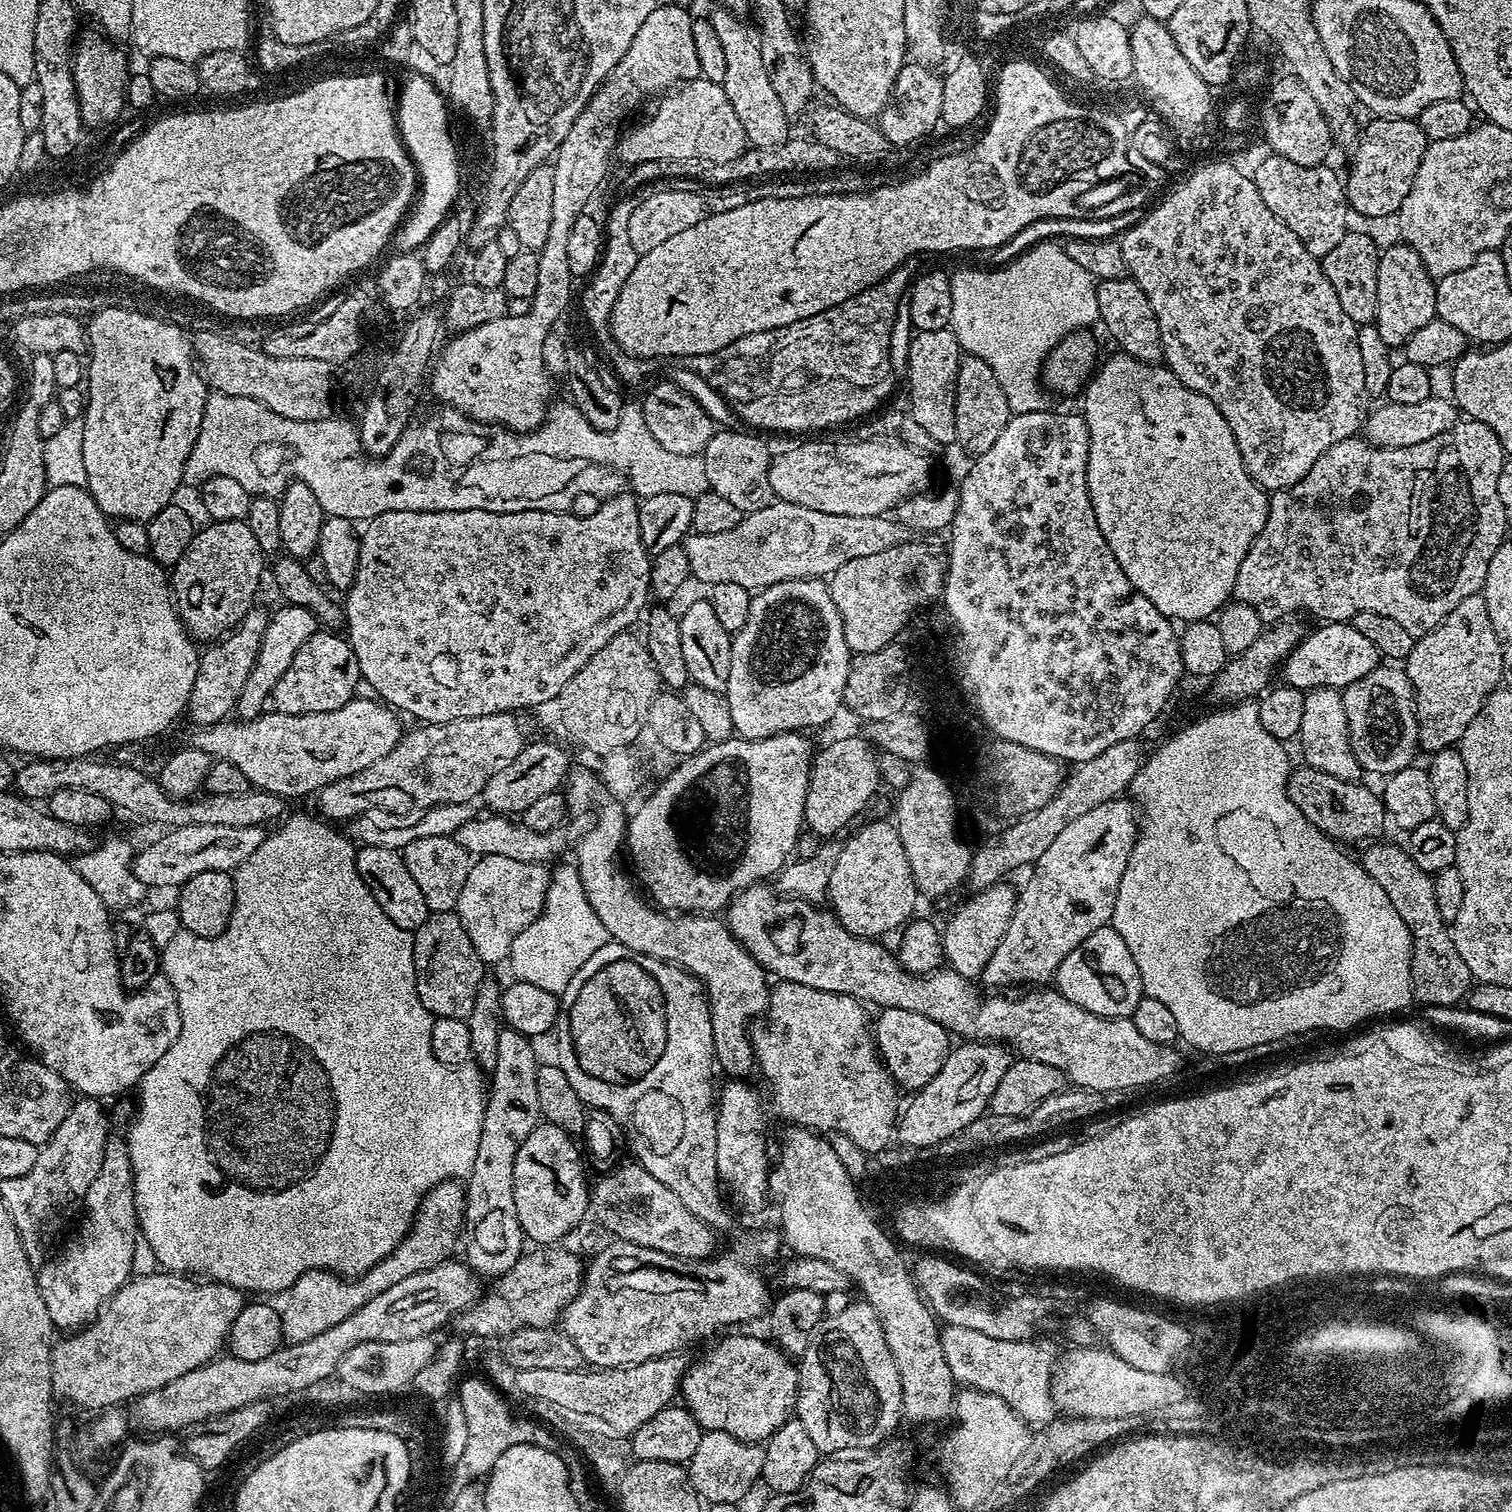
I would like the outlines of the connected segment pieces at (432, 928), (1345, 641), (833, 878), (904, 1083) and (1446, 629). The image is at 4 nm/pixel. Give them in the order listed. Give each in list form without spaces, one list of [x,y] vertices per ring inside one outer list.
[[[434,912],[422,924],[413,931],[414,946],[414,966],[415,966],[415,988],[418,990],[418,998],[422,1001],[422,1006],[426,1008],[429,1015],[436,1018],[466,1019],[474,1004],[477,984],[479,984],[486,974],[486,965],[478,958],[477,951],[474,950],[473,943],[470,942],[465,927],[462,926],[461,918],[451,912]]]
[[[1328,622],[1317,632],[1309,631],[1282,665],[1283,683],[1290,688],[1311,690],[1314,688],[1349,688],[1358,678],[1366,678],[1378,667],[1375,646],[1363,634],[1358,634],[1351,623]]]
[[[891,823],[868,824],[865,828],[858,829],[848,841],[843,841],[834,862],[834,874],[830,874],[827,899],[832,900],[831,911],[836,913],[840,923],[846,925],[854,935],[865,938],[880,938],[883,932],[888,932],[891,928],[899,929],[913,915],[912,907],[918,899],[916,883],[900,835]]]
[[[886,1008],[874,1020],[876,1051],[888,1067],[889,1074],[901,1089],[919,1090],[927,1086],[946,1062],[950,1051],[950,1033],[929,1016],[914,1014],[914,1010]]]
[[[1483,595],[1462,598],[1434,630],[1417,639],[1402,667],[1412,683],[1419,747],[1435,754],[1459,745],[1466,726],[1474,722],[1488,695],[1501,687],[1500,679],[1506,676],[1502,641],[1494,634]]]

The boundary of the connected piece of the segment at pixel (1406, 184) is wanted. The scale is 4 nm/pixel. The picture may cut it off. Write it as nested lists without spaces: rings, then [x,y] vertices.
[[[1372,118],[1369,124],[1363,125],[1362,131],[1355,141],[1356,153],[1352,156],[1352,165],[1346,172],[1346,195],[1349,209],[1360,216],[1369,216],[1372,220],[1380,220],[1383,216],[1395,217],[1400,211],[1402,202],[1406,202],[1406,194],[1410,194],[1410,186],[1414,186],[1414,178],[1418,174],[1418,166],[1426,154],[1430,143],[1427,134],[1420,129],[1419,123],[1412,118]]]

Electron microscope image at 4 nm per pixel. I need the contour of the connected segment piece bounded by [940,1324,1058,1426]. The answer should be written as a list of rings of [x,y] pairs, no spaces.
[[[949,1324],[941,1327],[942,1354],[952,1367],[952,1378],[964,1388],[976,1388],[989,1392],[1006,1402],[1029,1425],[1045,1426],[1057,1415],[1056,1401],[1052,1398],[1054,1360],[1052,1356],[1032,1340],[1003,1340],[990,1338],[990,1334],[978,1334],[978,1330],[966,1330],[966,1326]]]

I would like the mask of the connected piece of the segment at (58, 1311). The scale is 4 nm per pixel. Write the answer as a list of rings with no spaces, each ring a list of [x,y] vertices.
[[[109,1135],[106,1150],[102,1158],[102,1170],[98,1178],[90,1182],[90,1190],[82,1205],[84,1221],[76,1232],[76,1237],[65,1246],[64,1252],[57,1251],[39,1269],[38,1279],[42,1296],[50,1310],[57,1329],[79,1330],[99,1317],[105,1304],[111,1300],[123,1284],[127,1284],[133,1275],[131,1263],[134,1257],[135,1242],[138,1237],[138,1217],[136,1215],[136,1183],[132,1177],[132,1162],[128,1153],[128,1142],[123,1135]]]

